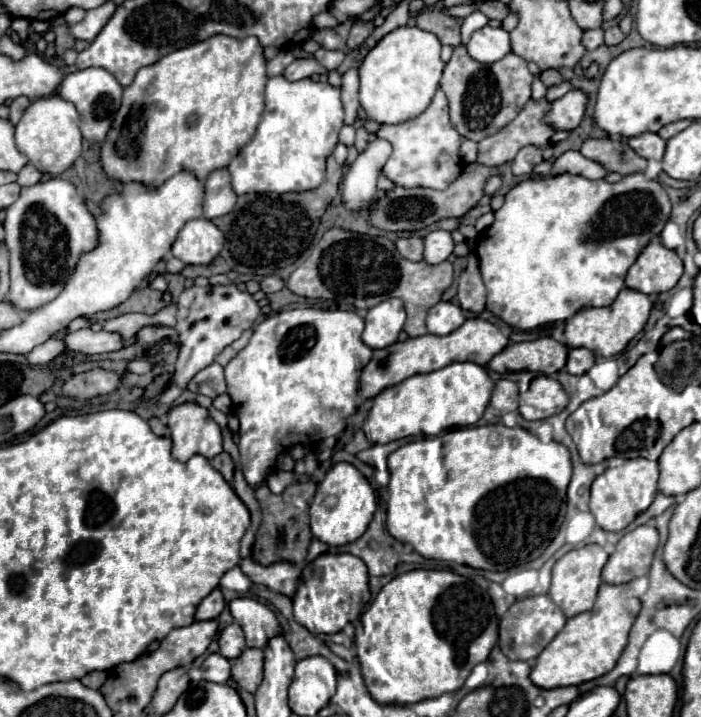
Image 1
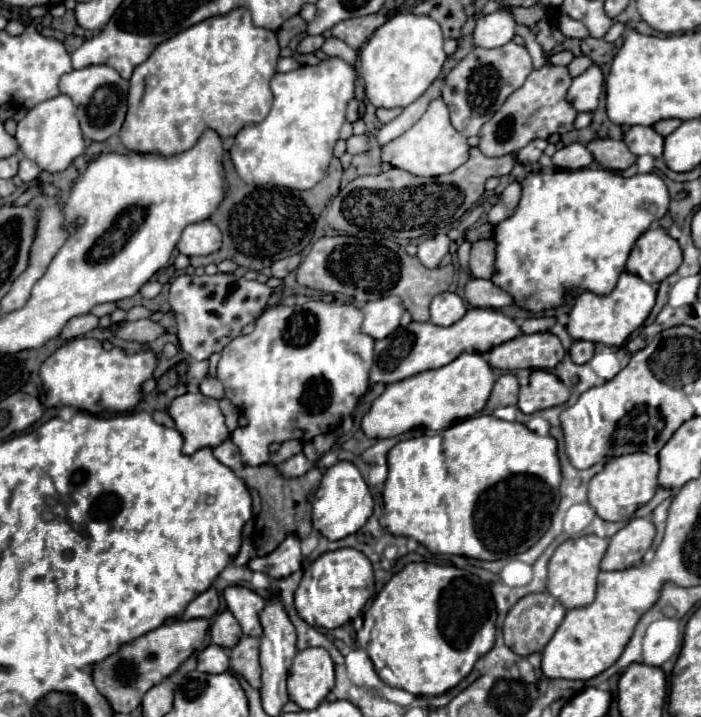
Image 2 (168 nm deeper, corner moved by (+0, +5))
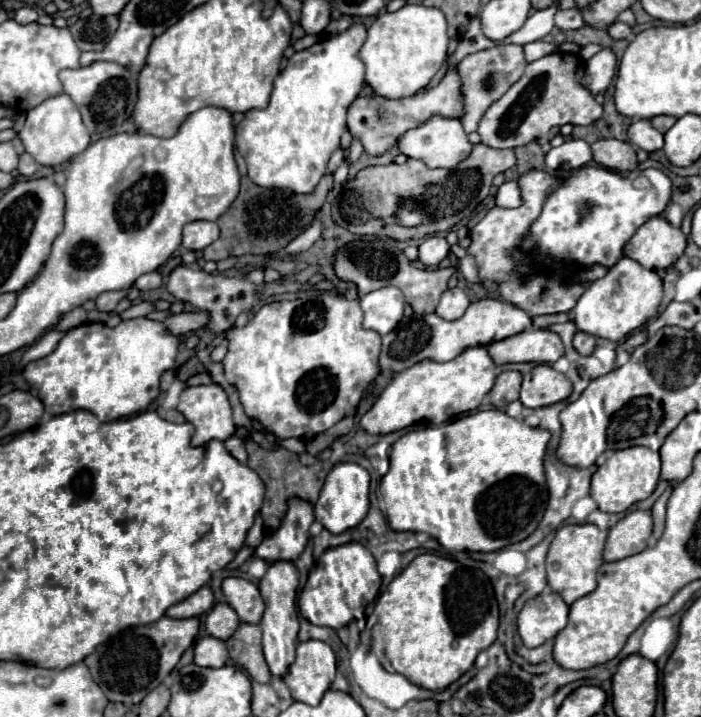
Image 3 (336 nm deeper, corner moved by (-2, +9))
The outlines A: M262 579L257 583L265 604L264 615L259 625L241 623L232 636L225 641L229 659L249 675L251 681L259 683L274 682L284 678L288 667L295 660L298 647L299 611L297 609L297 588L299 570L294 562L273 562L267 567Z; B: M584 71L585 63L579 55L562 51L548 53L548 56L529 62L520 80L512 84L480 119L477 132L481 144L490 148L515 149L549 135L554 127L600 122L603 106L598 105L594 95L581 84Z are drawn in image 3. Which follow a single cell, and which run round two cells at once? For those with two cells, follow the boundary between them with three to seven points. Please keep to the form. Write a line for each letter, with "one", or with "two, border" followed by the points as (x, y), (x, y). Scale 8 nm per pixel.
A: two, border (259, 625), (263, 658), (273, 679)
B: one

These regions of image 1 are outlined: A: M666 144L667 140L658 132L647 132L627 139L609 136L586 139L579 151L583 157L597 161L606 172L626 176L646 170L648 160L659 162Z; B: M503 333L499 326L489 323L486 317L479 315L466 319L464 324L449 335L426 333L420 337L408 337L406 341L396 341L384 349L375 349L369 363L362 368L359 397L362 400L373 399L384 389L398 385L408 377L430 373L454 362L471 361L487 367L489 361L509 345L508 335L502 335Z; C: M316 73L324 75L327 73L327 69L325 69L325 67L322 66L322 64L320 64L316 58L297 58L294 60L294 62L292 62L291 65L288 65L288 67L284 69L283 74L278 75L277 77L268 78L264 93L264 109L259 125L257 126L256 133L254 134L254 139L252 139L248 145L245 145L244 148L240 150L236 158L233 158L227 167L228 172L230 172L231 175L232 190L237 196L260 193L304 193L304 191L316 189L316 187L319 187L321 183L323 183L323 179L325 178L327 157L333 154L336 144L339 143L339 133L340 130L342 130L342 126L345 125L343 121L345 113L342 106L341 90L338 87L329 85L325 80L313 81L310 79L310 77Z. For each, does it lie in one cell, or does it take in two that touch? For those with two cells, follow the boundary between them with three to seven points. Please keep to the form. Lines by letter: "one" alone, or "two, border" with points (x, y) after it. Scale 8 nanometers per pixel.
A: two, border (626, 139), (636, 151), (647, 160)
B: one
C: two, border (282, 76), (288, 80), (309, 78)

